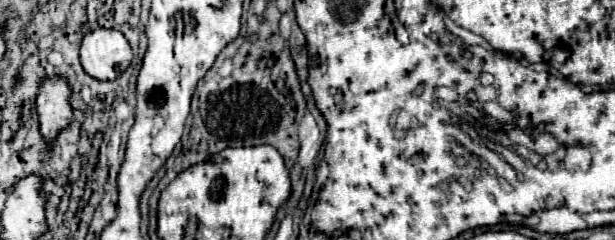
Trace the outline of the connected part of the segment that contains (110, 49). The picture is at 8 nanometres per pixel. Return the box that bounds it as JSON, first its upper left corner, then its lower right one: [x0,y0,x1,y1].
[80,28,132,80]

